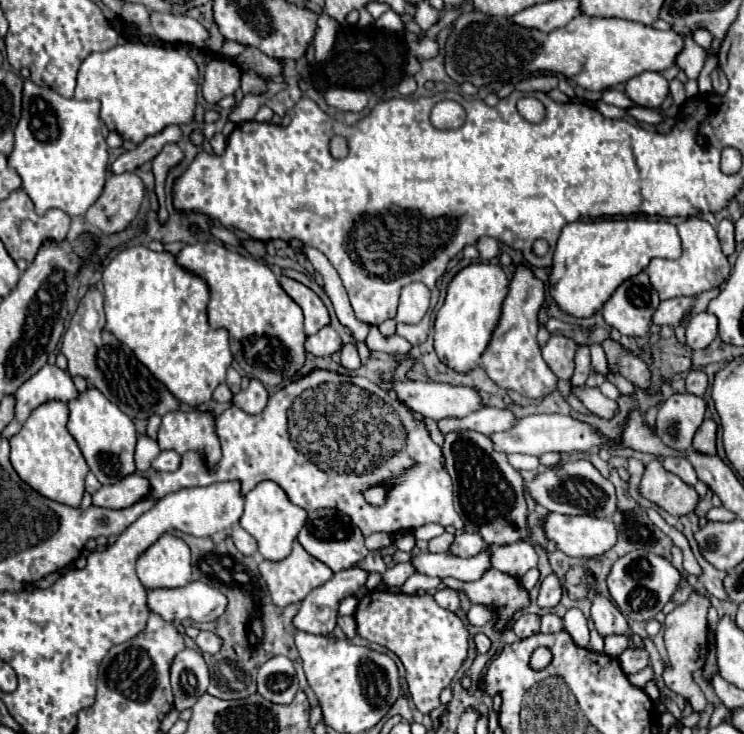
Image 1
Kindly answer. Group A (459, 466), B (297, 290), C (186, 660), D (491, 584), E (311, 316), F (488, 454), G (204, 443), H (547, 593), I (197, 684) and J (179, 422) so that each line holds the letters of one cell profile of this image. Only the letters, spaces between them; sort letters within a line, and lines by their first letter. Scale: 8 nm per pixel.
A F
B E
C I
D
G J
H

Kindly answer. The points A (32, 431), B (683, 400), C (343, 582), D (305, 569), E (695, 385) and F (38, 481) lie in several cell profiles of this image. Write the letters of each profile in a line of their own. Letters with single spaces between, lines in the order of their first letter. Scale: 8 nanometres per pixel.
A F
B
C
D
E

